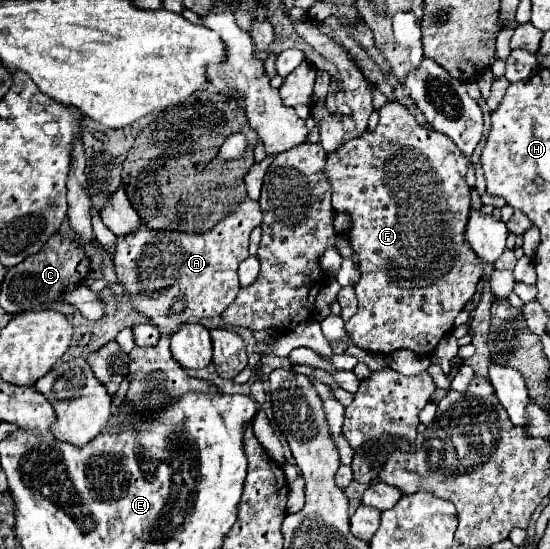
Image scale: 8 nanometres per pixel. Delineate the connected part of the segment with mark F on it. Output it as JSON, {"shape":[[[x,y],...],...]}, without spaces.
{"shape":[[[387,101],[379,115],[379,125],[345,141],[327,157],[323,171],[333,187],[333,209],[351,217],[347,239],[359,255],[361,279],[355,283],[359,307],[345,323],[345,331],[365,351],[387,355],[409,349],[417,355],[431,355],[437,343],[453,329],[455,317],[471,301],[483,275],[483,261],[465,243],[463,233],[471,207],[471,187],[465,181],[469,159],[447,135],[421,127],[399,101]]]}

